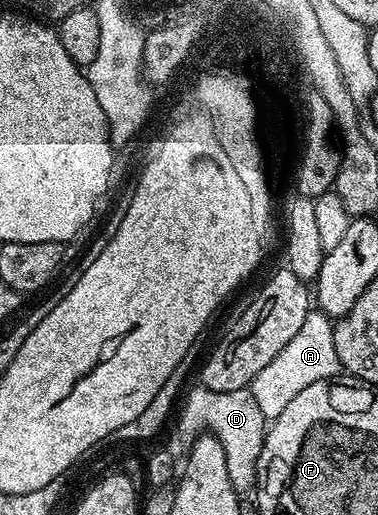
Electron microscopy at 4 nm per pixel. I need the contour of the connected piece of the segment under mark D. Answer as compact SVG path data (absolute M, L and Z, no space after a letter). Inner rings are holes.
M200 384L194 386L179 416L174 446L177 448L183 447L184 444L185 447L191 446L202 434L211 433L223 446L232 487L238 494L245 494L247 491L250 493L256 487L257 462L264 442L267 419L261 414L261 409L248 387L230 392L212 392L206 386Z

